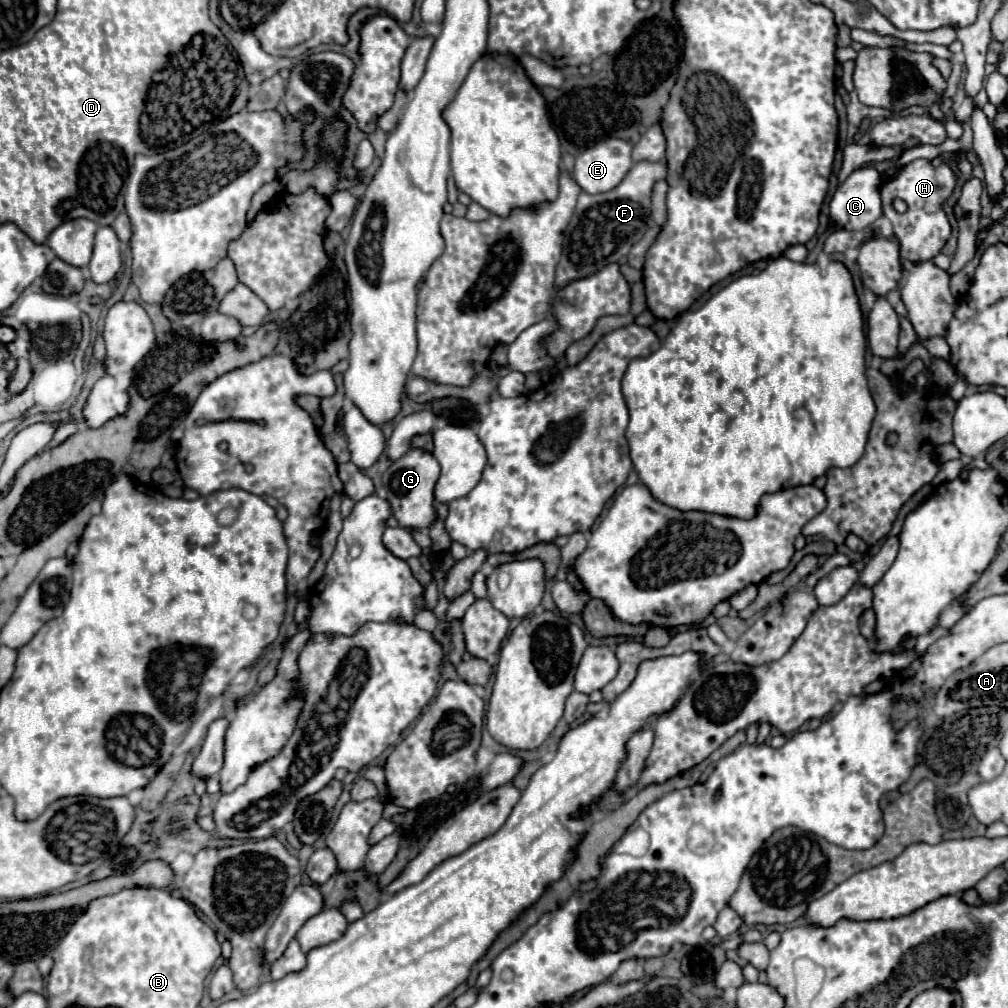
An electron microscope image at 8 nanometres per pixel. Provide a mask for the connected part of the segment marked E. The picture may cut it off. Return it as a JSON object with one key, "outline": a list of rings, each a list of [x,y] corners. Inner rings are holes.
{"outline":[[[608,137],[598,141],[596,145],[582,149],[578,155],[569,155],[567,152],[562,153],[562,166],[565,170],[570,171],[576,183],[586,191],[586,193],[604,193],[610,191],[624,179],[624,175],[632,167],[632,145],[624,139]]]}

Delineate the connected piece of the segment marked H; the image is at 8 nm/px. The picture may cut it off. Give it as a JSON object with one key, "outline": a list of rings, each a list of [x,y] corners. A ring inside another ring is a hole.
{"outline":[[[916,159],[882,185],[882,209],[884,215],[894,225],[894,235],[900,241],[902,259],[920,261],[936,257],[940,253],[940,249],[950,237],[950,223],[942,211],[942,201],[950,197],[954,183],[956,183],[954,171],[948,165],[932,167],[928,159]],[[894,199],[902,199],[908,205],[906,213],[898,213],[894,209],[892,205]]]}

